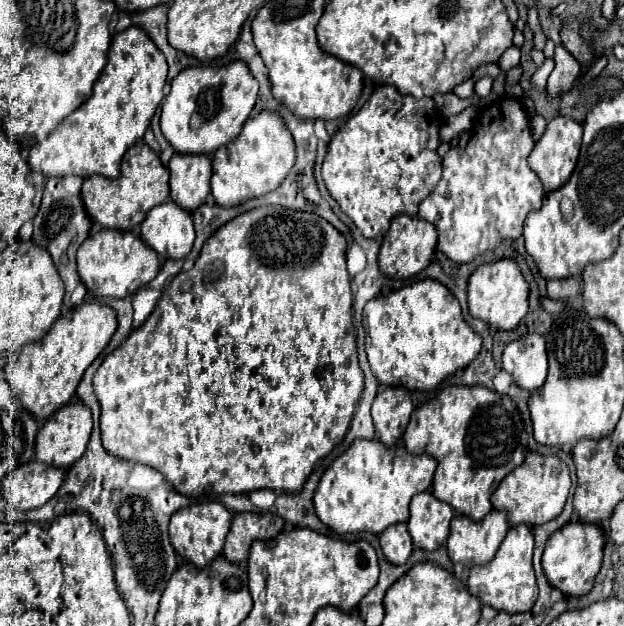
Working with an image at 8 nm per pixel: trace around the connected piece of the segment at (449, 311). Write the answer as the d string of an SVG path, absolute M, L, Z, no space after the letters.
M432 278L372 298L364 306L364 322L366 322L366 338L368 338L366 344L368 362L372 374L384 386L402 386L408 390L422 390L422 392L434 390L444 378L448 378L460 368L466 368L476 358L482 344L480 336L476 336L476 332L472 332L472 328L468 328L468 324L464 322L460 304L454 298L454 294L444 284Z

